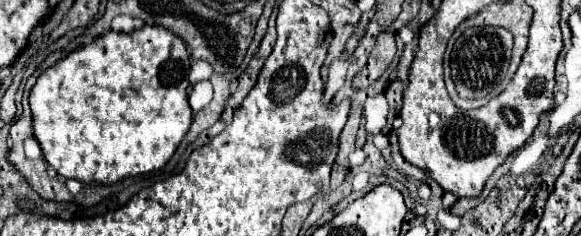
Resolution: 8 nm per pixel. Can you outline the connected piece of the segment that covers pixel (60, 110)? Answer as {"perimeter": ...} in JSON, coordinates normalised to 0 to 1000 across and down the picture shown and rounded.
{"perimeter":[[[246,106],[243,123],[232,123],[225,140],[188,131],[184,148],[160,165],[153,191],[129,208],[112,250],[98,258],[91,284],[84,284],[81,301],[71,309],[60,369],[53,377],[53,403],[50,403],[50,445],[53,445],[53,479],[57,479],[57,572],[74,631],[77,682],[105,750],[122,750],[122,758],[133,758],[139,775],[167,767],[174,784],[191,784],[212,750],[229,750],[239,733],[256,733],[256,725],[277,716],[298,665],[305,614],[315,597],[318,564],[325,555],[329,504],[332,504],[329,445],[322,445],[322,309],[325,309],[325,284],[329,284],[329,233],[322,216],[315,165],[308,165],[301,140],[294,140],[274,106]]]}

